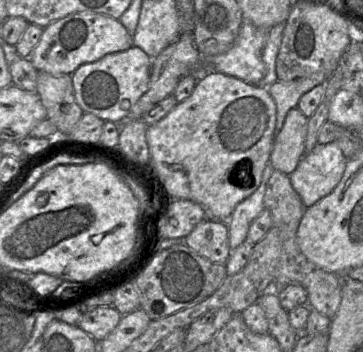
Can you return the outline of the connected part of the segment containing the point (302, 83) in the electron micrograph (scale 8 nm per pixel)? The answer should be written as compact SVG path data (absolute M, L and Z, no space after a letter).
M312 74L292 81L277 80L268 86L267 89L277 107L274 138L282 129L288 111L297 107L301 96L315 86L324 84L328 78L325 74Z

